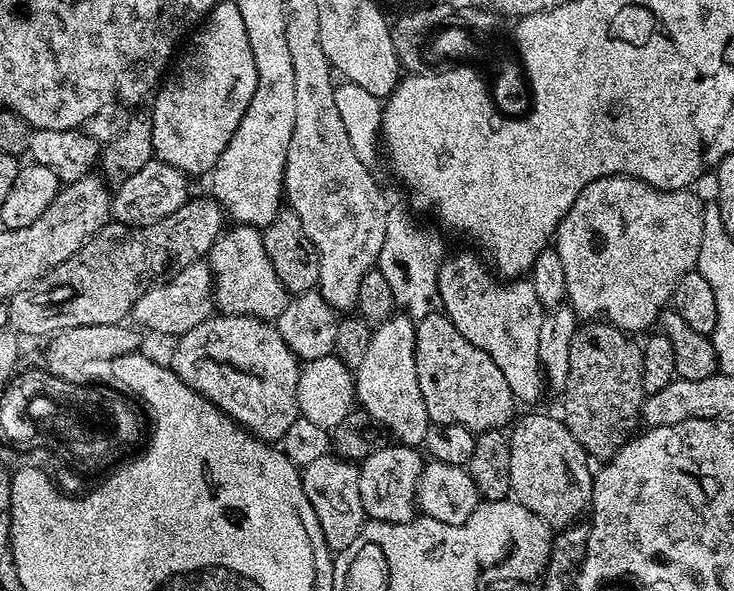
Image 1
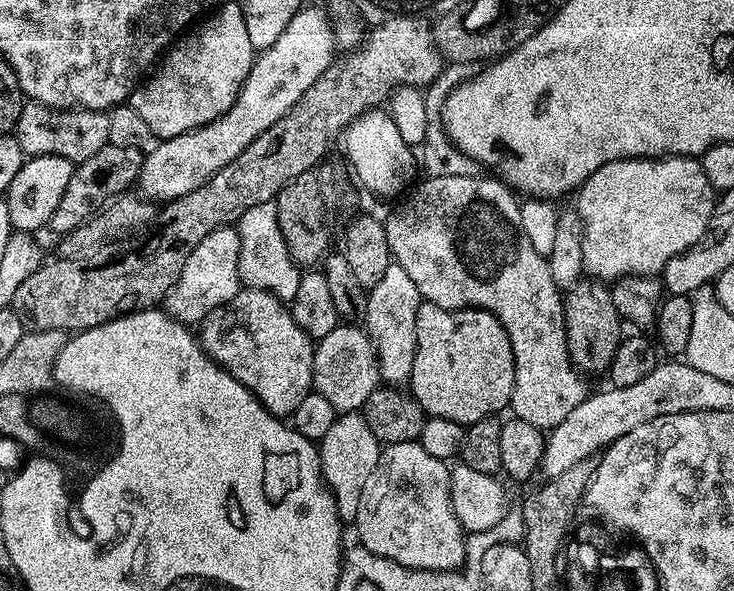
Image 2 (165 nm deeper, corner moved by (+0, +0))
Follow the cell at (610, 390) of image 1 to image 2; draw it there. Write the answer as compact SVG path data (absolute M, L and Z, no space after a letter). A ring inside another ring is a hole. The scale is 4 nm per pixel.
M582 278L562 296L564 302L564 325L568 358L573 368L581 374L588 372L607 373L610 362L622 339L622 321L618 310L614 310L612 294L607 283L591 278Z

